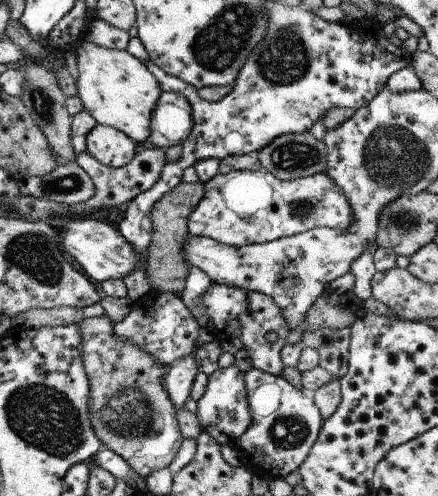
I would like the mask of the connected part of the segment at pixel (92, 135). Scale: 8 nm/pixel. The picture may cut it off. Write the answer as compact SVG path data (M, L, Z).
M97 124L87 134L87 152L102 164L118 168L126 166L137 153L139 145L125 132Z

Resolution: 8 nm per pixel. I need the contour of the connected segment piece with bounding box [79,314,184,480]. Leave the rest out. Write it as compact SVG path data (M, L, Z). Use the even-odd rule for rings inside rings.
M105 314L102 317L85 318L81 326L81 355L91 384L91 423L103 448L119 454L144 480L154 471L165 469L174 460L183 441L177 421L177 410L173 407L163 387L167 370L164 365L138 348L135 344L117 339L113 335L113 324Z

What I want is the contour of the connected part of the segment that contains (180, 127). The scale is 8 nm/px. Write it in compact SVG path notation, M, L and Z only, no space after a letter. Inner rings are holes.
M162 91L151 116L151 133L146 145L167 149L184 142L192 130L191 106L185 96Z

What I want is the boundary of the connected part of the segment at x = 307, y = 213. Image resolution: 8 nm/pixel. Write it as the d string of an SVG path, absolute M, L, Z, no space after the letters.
M266 170L257 171L232 171L228 174L218 173L213 176L205 185L205 193L203 194L202 200L196 205L196 208L188 215L187 226L189 228L189 234L192 236L205 236L216 240L216 242L222 242L231 247L242 248L244 245L251 245L256 243L265 243L268 241L278 240L282 237L289 237L298 233L303 233L308 229L316 227L328 227L335 229L337 233L343 234L345 228L353 221L352 209L348 204L348 199L341 188L331 179L328 178L324 173L316 173L309 177L302 177L299 179L282 180L277 179L271 172Z

